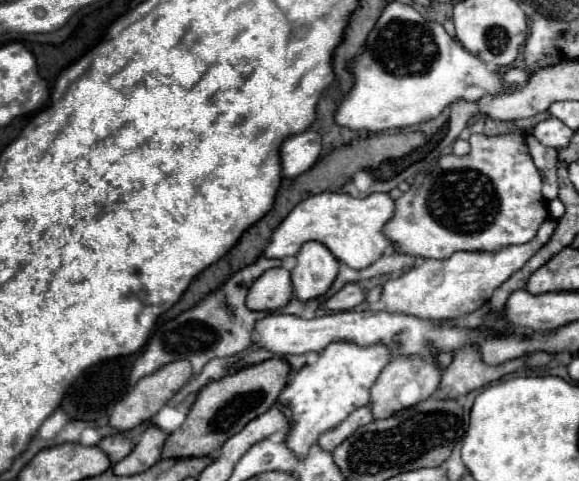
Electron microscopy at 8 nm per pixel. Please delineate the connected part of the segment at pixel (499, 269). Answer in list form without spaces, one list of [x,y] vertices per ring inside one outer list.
[[[547,219],[533,241],[525,245],[503,247],[497,253],[457,251],[455,255],[443,261],[427,259],[421,267],[413,267],[401,277],[389,279],[383,285],[383,293],[381,293],[381,301],[385,303],[383,311],[415,315],[415,317],[433,319],[433,321],[451,321],[451,319],[467,317],[485,301],[489,301],[495,287],[507,281],[515,271],[519,271],[527,263],[527,259],[531,259],[549,241],[555,225],[557,225],[555,219]]]

